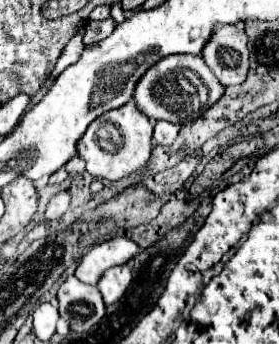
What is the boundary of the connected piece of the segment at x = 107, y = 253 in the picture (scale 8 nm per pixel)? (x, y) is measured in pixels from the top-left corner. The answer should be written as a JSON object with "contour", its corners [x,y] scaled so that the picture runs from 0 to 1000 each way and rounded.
{"contour":[[[405,689],[391,701],[341,712],[312,741],[297,741],[297,753],[269,782],[269,799],[297,823],[348,828],[348,817],[391,776],[455,765],[491,735],[498,735],[498,712],[484,701],[455,689]]]}

